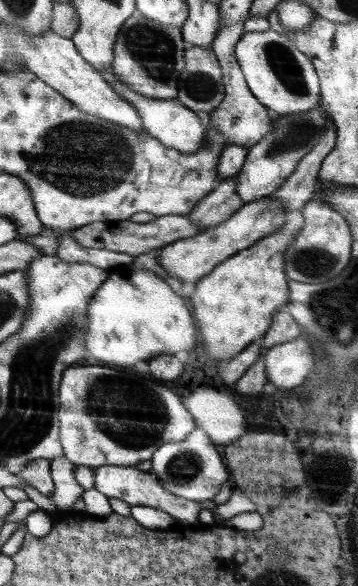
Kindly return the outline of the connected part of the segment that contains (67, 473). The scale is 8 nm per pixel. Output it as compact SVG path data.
M66 457L51 458L49 461L55 491L48 497L56 504L56 511L67 512L85 491L75 478L77 465Z

